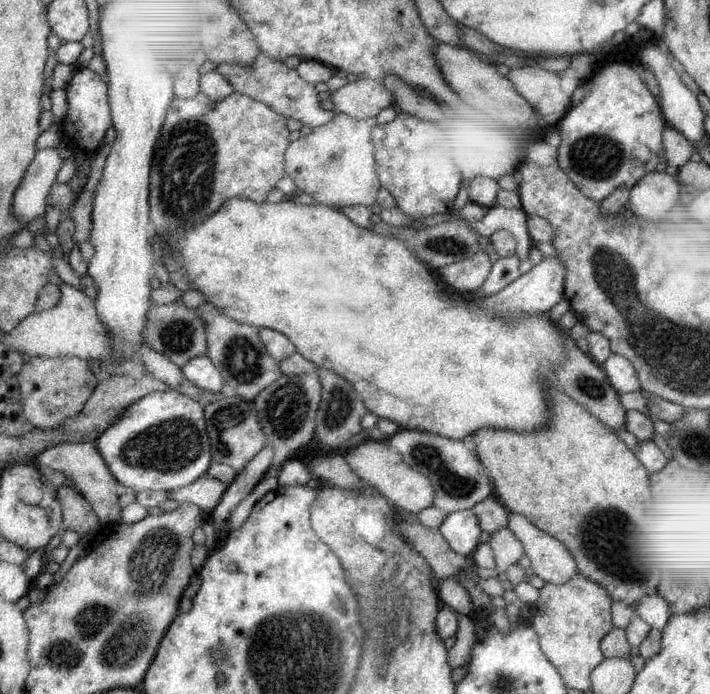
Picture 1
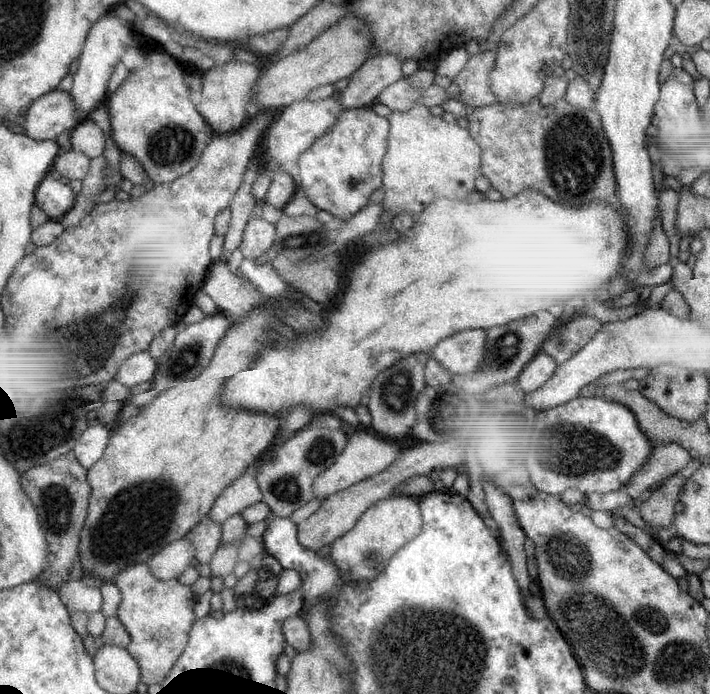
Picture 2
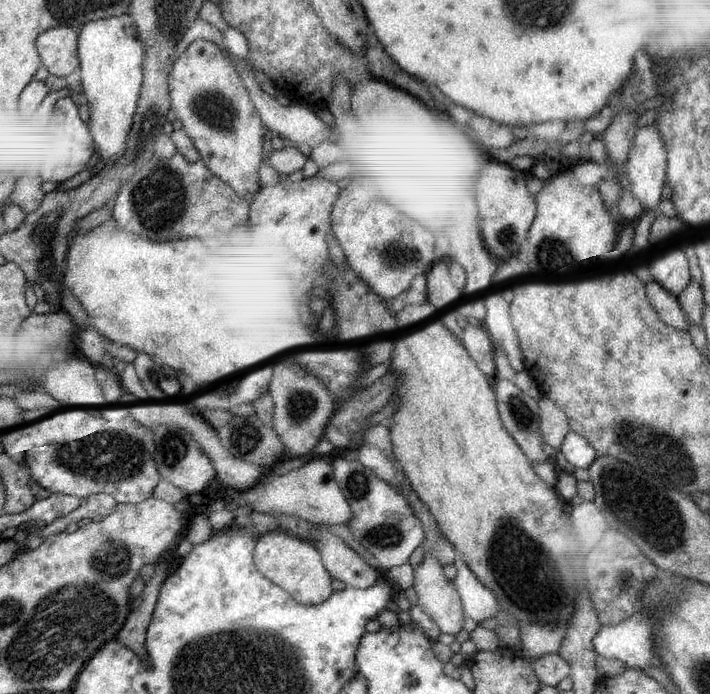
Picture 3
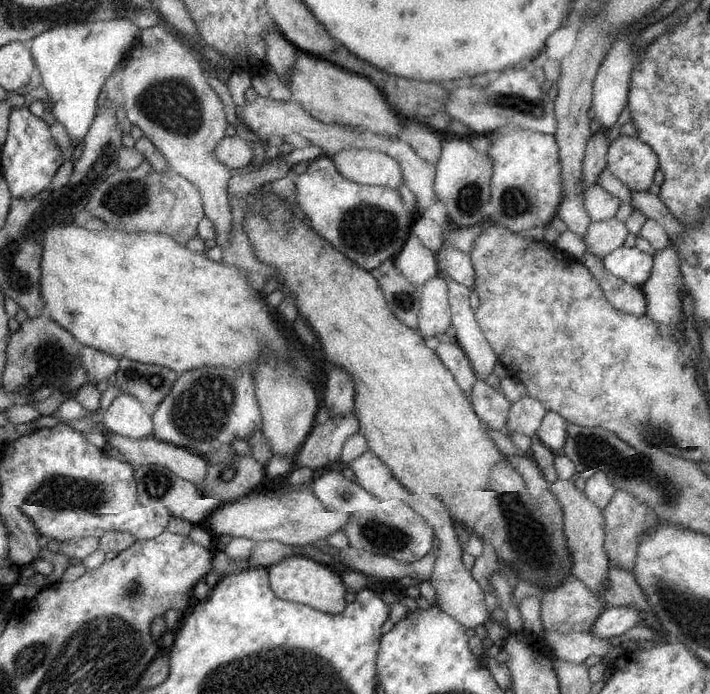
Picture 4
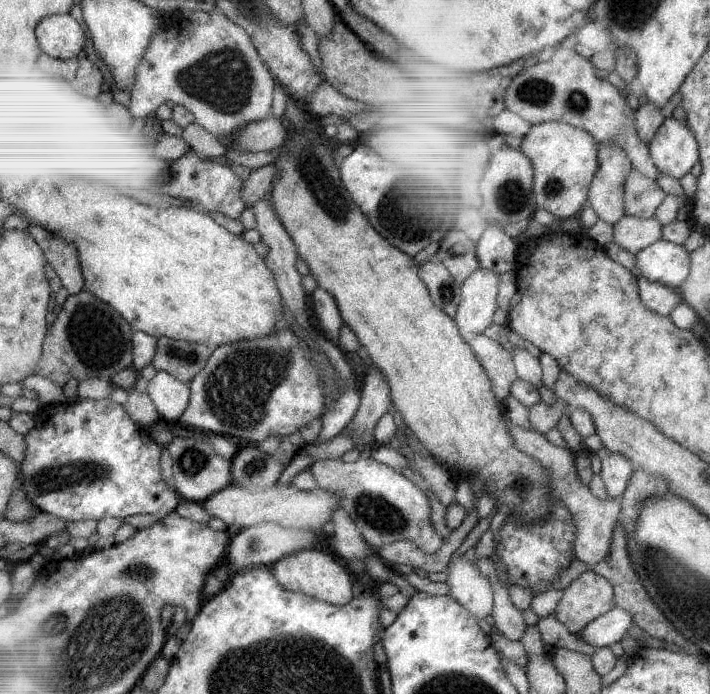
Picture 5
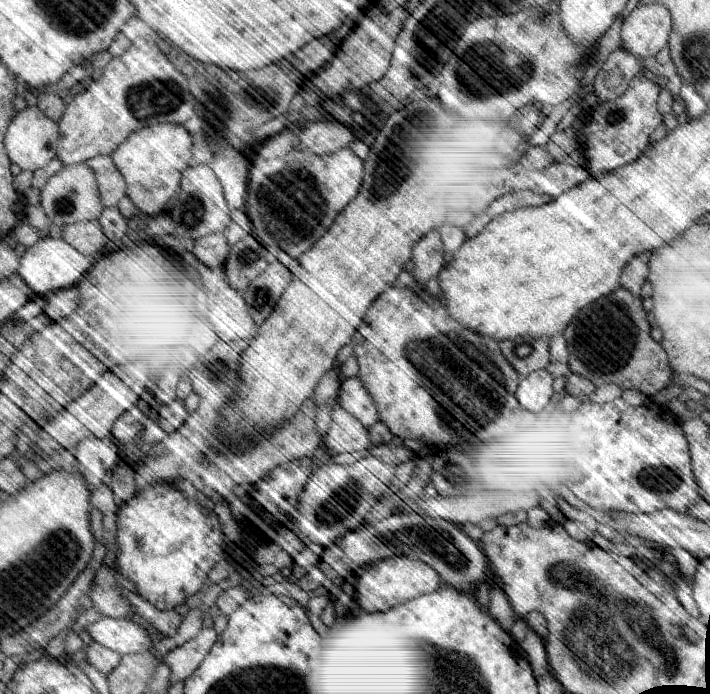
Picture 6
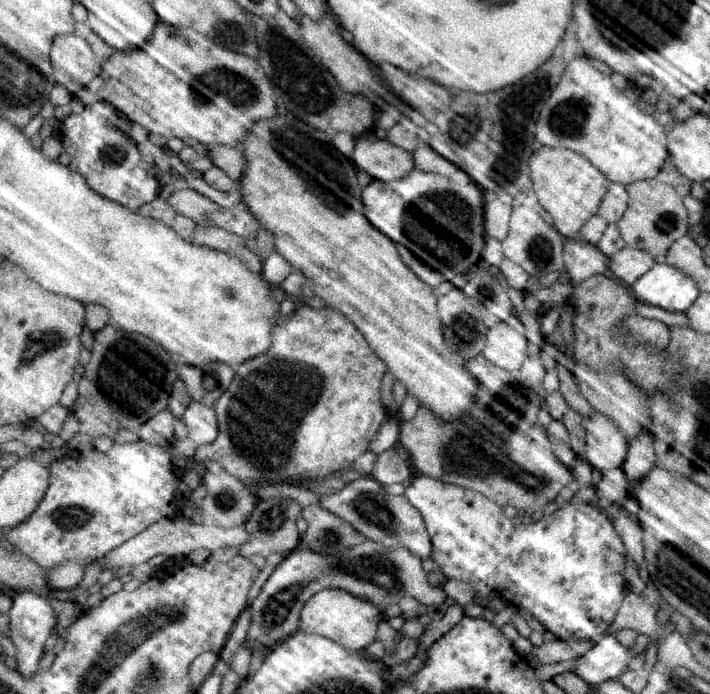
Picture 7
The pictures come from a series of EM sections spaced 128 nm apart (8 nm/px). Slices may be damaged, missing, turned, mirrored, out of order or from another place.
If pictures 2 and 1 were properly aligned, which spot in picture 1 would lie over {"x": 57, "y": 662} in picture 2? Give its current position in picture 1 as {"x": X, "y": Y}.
{"x": 677, "y": 669}

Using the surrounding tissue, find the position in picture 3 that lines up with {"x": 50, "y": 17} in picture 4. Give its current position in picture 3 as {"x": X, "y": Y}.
{"x": 106, "y": 3}

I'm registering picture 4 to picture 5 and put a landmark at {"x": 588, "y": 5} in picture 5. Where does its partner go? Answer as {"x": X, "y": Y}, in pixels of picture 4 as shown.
{"x": 543, "y": 13}

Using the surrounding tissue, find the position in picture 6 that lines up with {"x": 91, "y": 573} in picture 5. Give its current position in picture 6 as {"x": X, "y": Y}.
{"x": 618, "y": 573}

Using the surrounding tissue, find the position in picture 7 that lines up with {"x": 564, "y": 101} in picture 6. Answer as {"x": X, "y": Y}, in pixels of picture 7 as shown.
{"x": 157, "y": 138}

